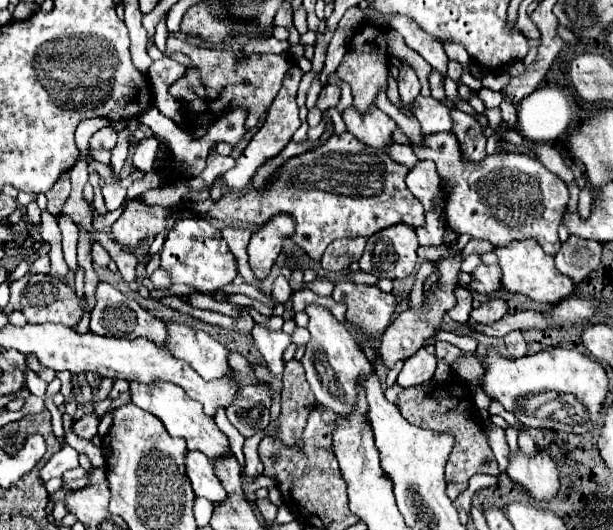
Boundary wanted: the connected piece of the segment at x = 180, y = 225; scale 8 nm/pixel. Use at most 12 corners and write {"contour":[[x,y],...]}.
{"contour":[[182,218],[166,234],[172,282],[212,294],[238,274],[220,230]]}

